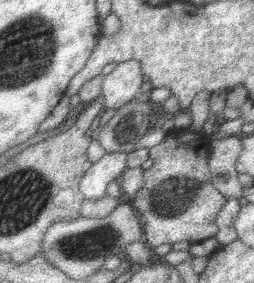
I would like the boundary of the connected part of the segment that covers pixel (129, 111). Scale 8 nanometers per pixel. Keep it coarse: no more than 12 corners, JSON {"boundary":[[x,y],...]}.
{"boundary":[[151,102],[121,106],[97,134],[105,154],[135,152]]}

